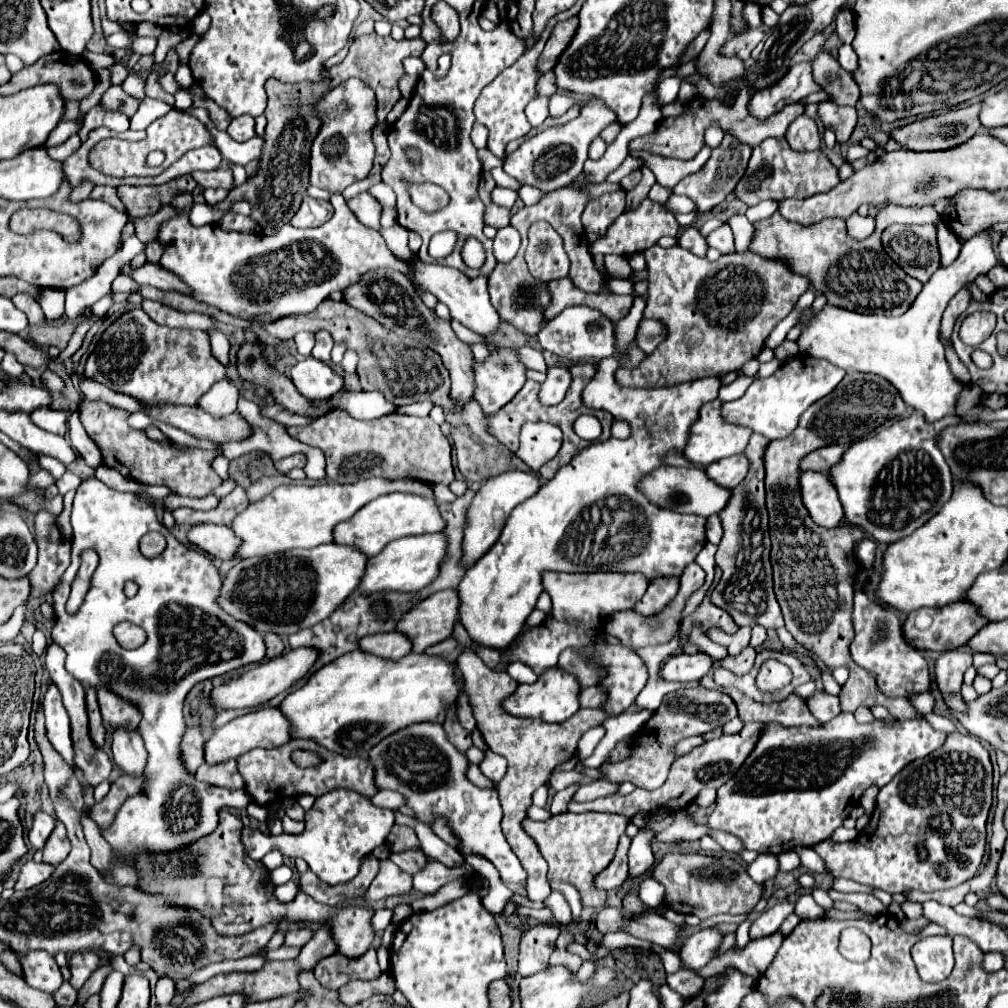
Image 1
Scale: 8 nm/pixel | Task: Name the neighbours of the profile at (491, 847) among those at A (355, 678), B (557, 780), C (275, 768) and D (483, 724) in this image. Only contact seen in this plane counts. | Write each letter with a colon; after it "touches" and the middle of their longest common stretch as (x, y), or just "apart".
A: touches (403, 728)
B: apart
C: touches (374, 773)
D: touches (506, 838)

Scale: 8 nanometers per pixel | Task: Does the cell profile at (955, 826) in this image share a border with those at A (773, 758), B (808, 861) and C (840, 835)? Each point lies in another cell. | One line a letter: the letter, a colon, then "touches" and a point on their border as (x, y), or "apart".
A: touches (913, 761)
B: touches (820, 857)
C: touches (843, 841)

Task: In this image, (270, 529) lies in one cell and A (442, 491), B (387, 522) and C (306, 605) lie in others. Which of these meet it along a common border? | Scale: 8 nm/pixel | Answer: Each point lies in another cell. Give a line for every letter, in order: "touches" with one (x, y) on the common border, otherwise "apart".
A: touches (431, 490)
B: touches (375, 499)
C: touches (286, 551)

